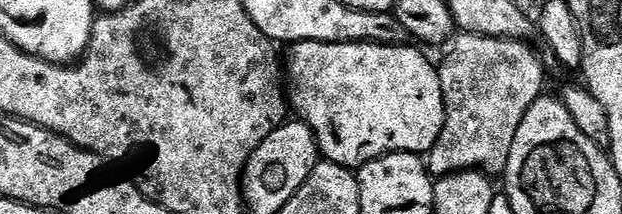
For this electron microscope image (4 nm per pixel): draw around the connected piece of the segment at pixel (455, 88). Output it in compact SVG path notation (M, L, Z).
M467 33L455 36L454 42L447 48L449 51L444 64L441 62L438 67L444 98L444 128L426 155L426 166L433 176L477 170L496 177L508 167L510 149L514 145L518 125L522 125L522 117L526 117L526 109L545 94L546 68L541 56L535 55L528 47L531 46L522 39L499 39Z

